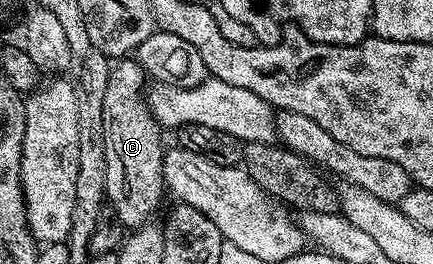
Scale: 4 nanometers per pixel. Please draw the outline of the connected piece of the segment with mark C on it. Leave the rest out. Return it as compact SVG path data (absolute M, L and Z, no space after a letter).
M123 57L112 66L109 85L105 85L105 109L103 110L103 132L105 133L105 177L107 178L107 203L117 209L124 228L134 229L148 222L159 205L159 198L165 195L163 182L164 132L151 111L145 92L149 87L149 76L142 64L131 57Z

